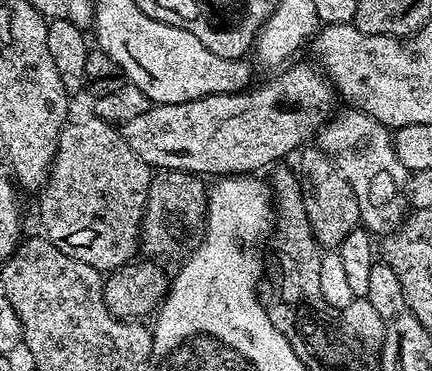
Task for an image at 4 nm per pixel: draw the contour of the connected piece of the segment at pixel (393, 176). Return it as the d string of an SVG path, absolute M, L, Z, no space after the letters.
M345 111L349 112L326 120L315 137L316 143L329 155L339 174L343 174L343 178L347 178L355 190L361 211L361 224L370 233L389 235L407 214L406 196L411 174L395 154L390 129L365 112Z

